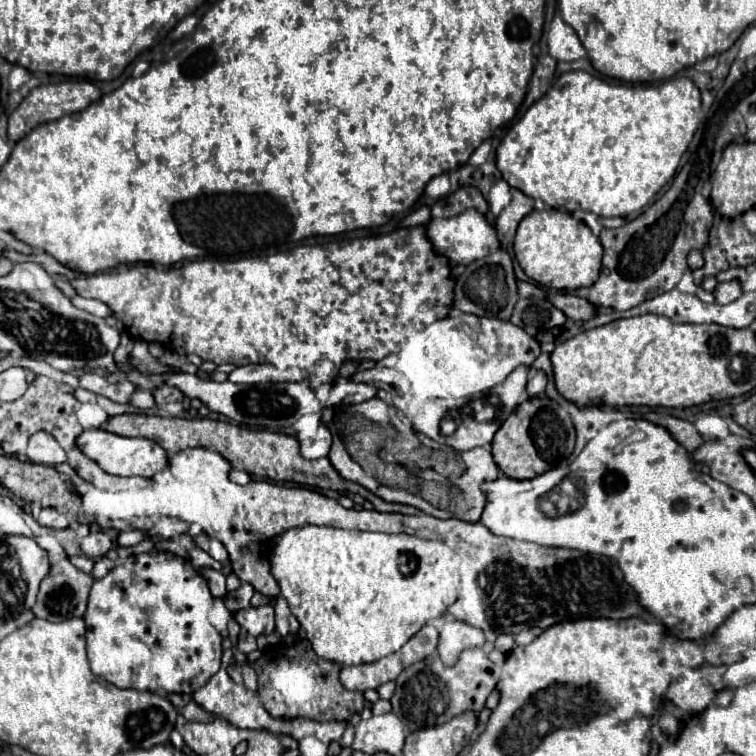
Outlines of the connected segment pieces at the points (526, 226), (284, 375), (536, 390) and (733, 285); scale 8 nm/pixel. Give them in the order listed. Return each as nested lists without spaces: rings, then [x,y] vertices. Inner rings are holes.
[[[531,211],[519,223],[513,249],[517,263],[527,273],[527,277],[545,287],[575,291],[581,287],[591,287],[601,273],[603,247],[599,239],[591,233],[591,229],[585,223],[573,219],[567,211]]]
[[[243,365],[235,367],[229,373],[231,383],[245,383],[245,385],[255,385],[255,383],[269,383],[269,381],[301,381],[301,375],[297,369],[287,369],[287,371],[277,371],[271,365]]]
[[[533,371],[527,377],[527,395],[529,397],[539,397],[545,393],[545,373],[543,371]]]
[[[727,281],[727,283],[719,283],[715,287],[715,303],[719,305],[725,305],[725,303],[731,303],[735,301],[739,295],[741,295],[741,283],[739,281]]]

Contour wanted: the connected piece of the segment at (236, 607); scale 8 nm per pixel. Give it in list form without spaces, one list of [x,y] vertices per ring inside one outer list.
[[[243,583],[237,591],[231,591],[227,597],[225,597],[225,605],[231,613],[237,613],[241,609],[247,609],[249,607],[249,599],[253,595],[253,587]]]

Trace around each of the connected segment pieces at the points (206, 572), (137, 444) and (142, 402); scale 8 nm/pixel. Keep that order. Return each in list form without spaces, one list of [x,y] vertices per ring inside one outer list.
[[[203,569],[201,575],[207,579],[209,591],[211,591],[213,597],[223,599],[223,597],[227,595],[227,589],[225,589],[225,577],[223,577],[219,571],[215,571],[215,569]]]
[[[87,429],[83,435],[79,435],[79,449],[93,459],[103,471],[111,475],[121,475],[121,477],[145,477],[151,479],[155,473],[163,471],[169,465],[167,453],[159,447],[159,443],[143,437],[121,437],[103,429]]]
[[[137,389],[135,395],[131,395],[131,405],[139,407],[139,409],[155,409],[157,407],[155,395],[151,395],[149,391],[143,391],[143,389]]]

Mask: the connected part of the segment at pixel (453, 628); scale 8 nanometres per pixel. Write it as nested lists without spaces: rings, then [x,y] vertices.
[[[447,619],[439,635],[437,653],[443,659],[443,663],[451,667],[457,661],[461,651],[469,647],[483,647],[483,643],[485,643],[485,637],[481,629],[475,629],[469,623],[463,623],[457,619]]]

